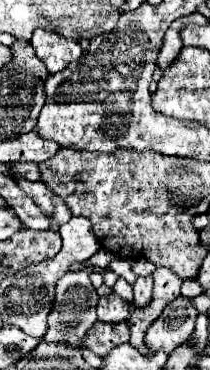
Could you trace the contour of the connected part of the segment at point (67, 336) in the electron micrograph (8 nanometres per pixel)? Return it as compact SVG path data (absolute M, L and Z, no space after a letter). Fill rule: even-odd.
M87 268L83 272L67 272L59 280L57 294L55 294L55 306L53 306L53 310L49 314L49 320L47 320L49 328L47 328L45 340L49 340L49 342L63 342L63 344L69 344L69 346L81 350L79 338L83 338L87 328L91 328L93 322L97 320L95 306L97 306L99 296L97 296L95 288L89 282L89 274L91 274L91 268Z

